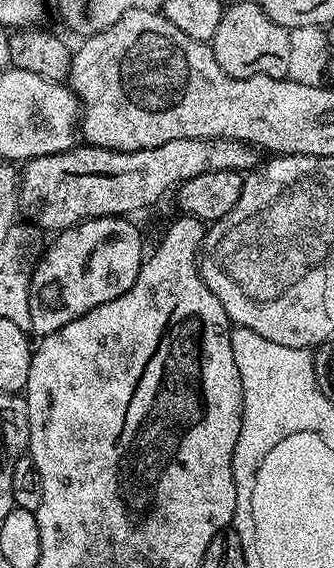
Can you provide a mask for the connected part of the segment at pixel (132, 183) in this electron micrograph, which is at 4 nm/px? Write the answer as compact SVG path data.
M183 139L166 141L154 149L141 151L111 151L105 147L77 145L70 151L43 155L29 159L23 164L20 175L19 214L24 215L29 224L41 227L44 231L59 233L87 219L101 219L107 215L117 217L135 216L135 211L143 207L152 207L164 194L171 192L180 184L190 181L190 177L202 177L207 171L238 171L247 173L257 166L257 152L239 139Z

